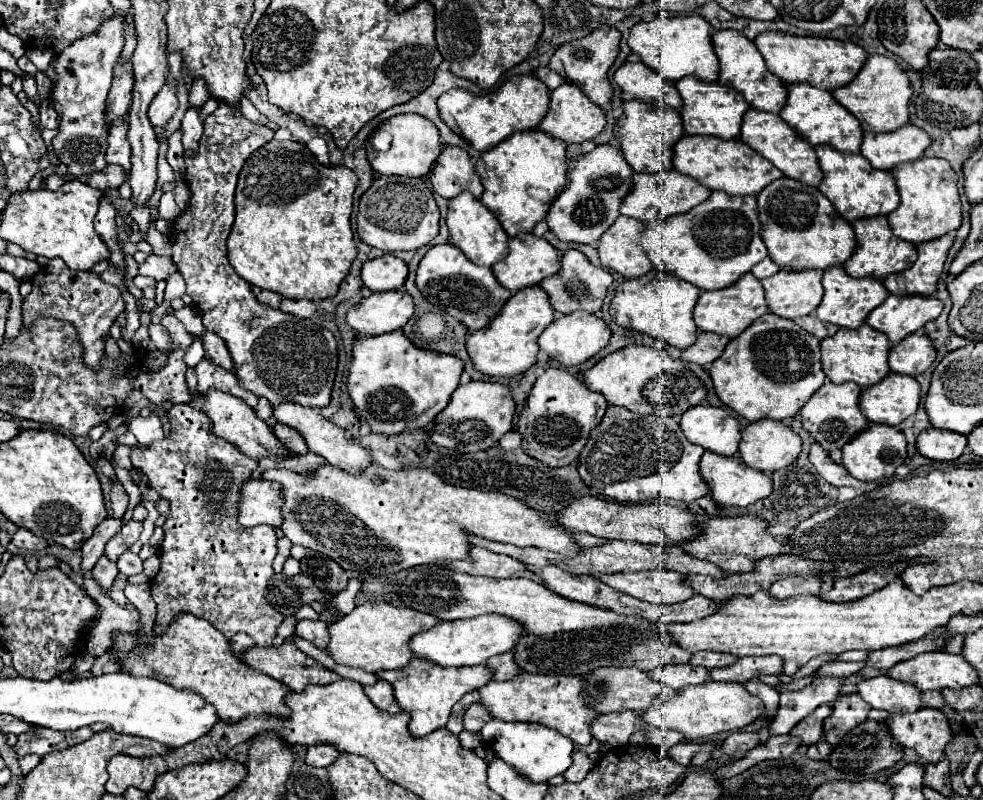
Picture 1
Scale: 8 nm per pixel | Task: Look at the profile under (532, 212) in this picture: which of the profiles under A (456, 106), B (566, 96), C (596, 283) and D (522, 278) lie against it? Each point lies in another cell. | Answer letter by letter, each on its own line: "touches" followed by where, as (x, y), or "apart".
A: touches (507, 137)
B: touches (551, 135)
C: apart
D: touches (519, 233)

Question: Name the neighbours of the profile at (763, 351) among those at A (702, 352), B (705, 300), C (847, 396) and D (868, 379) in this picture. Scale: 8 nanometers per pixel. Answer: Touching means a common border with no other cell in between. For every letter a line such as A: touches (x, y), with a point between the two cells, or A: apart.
A: touches (721, 355)
B: touches (750, 324)
C: touches (811, 395)
D: touches (821, 362)

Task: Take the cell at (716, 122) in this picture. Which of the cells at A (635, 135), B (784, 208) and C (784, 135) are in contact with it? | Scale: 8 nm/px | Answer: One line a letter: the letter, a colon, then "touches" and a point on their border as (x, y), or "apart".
A: touches (682, 122)
B: apart
C: touches (742, 122)

